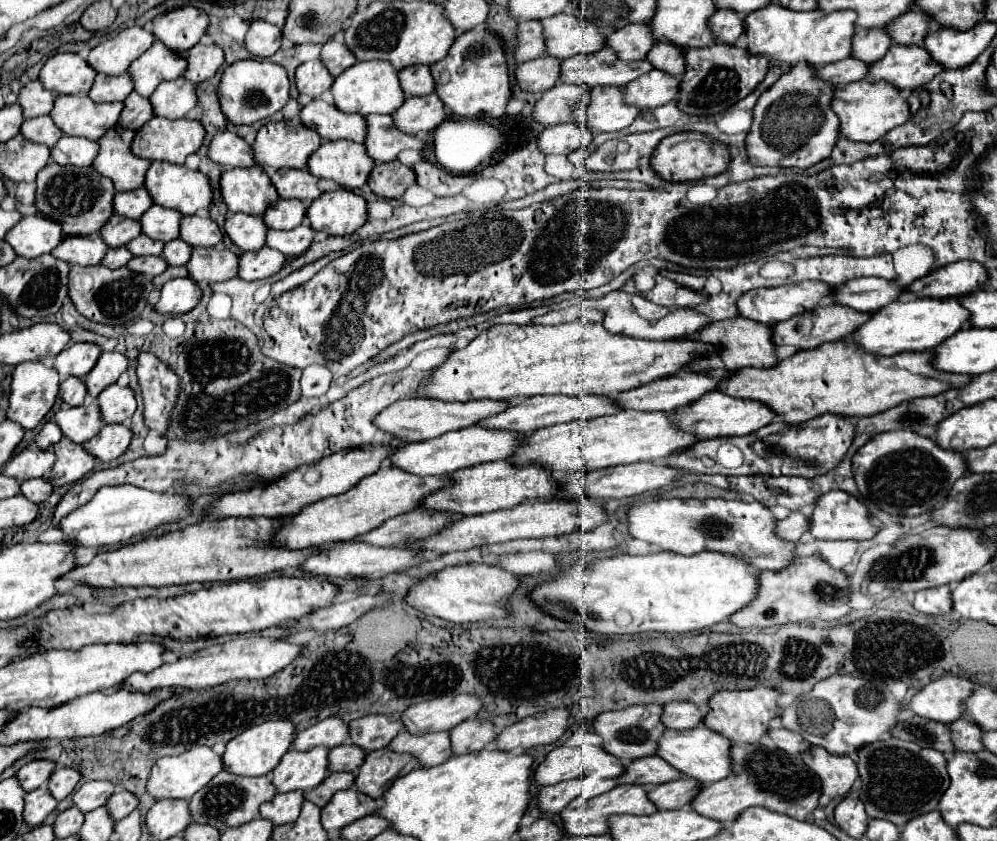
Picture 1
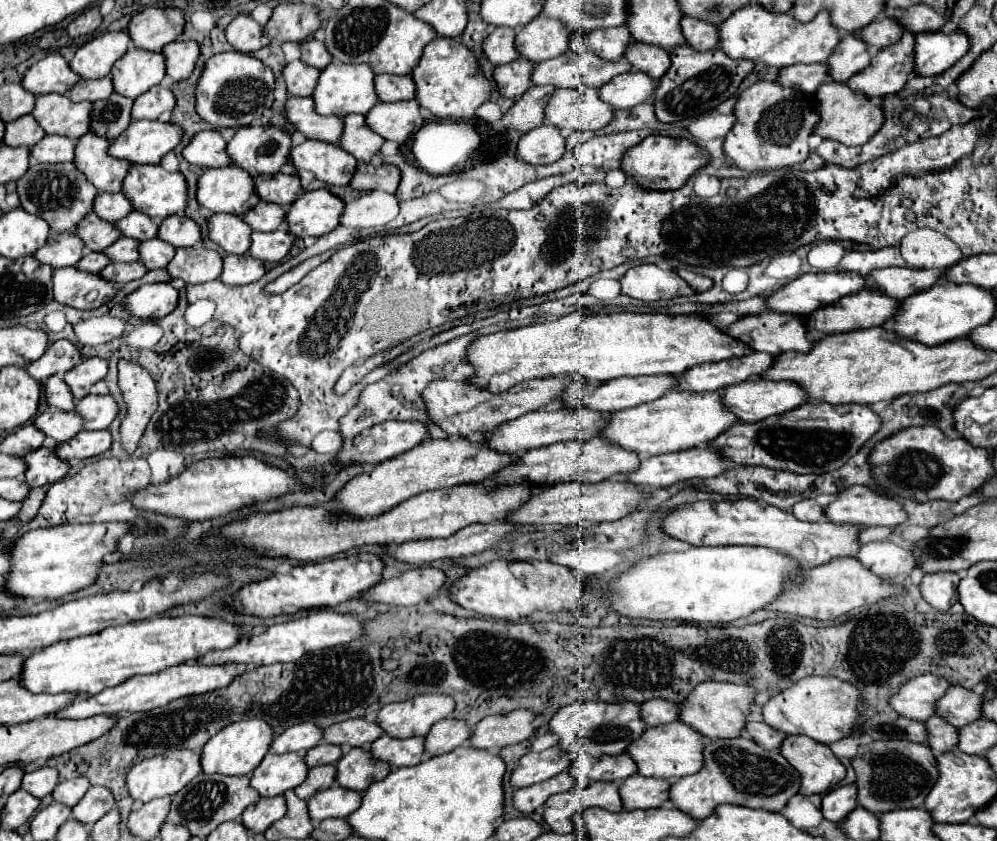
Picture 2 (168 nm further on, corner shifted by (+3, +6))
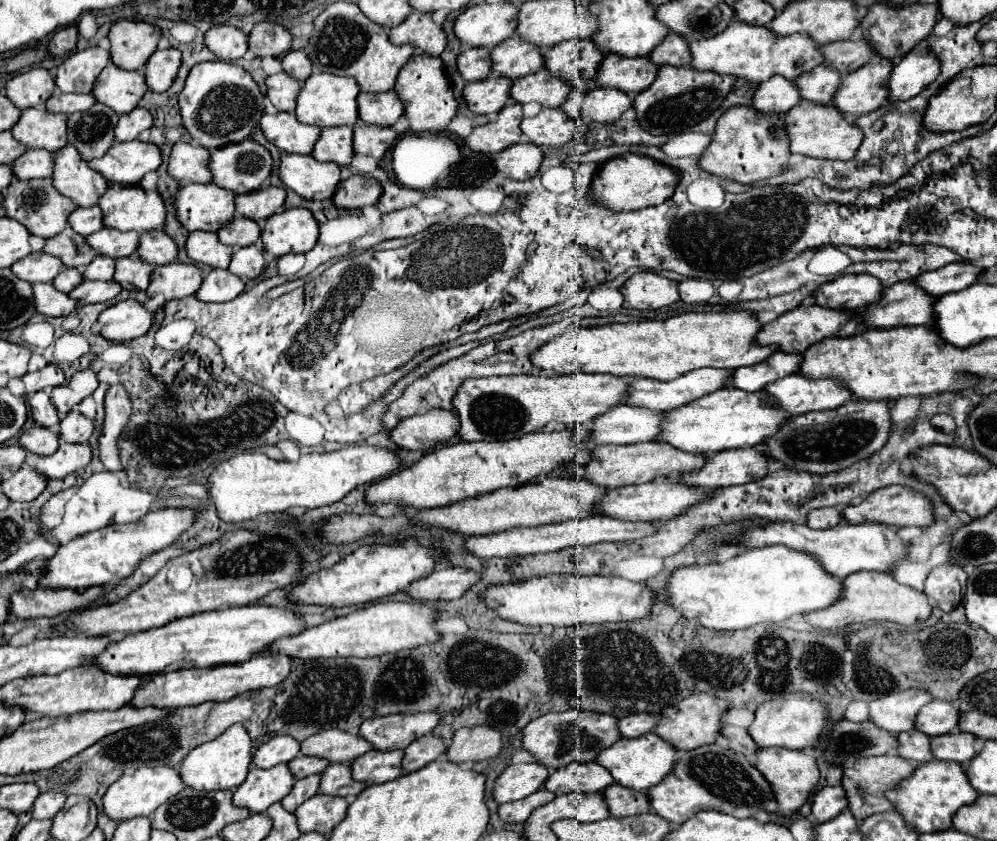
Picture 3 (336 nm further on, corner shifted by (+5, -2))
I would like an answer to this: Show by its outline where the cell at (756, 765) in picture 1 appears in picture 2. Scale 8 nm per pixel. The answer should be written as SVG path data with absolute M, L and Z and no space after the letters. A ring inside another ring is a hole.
M750 737L734 739L712 739L704 749L706 765L702 771L674 781L670 787L670 799L678 809L692 817L710 817L718 805L734 803L752 809L764 811L782 811L788 801L798 795L800 777L794 773L794 767L778 751L762 749Z

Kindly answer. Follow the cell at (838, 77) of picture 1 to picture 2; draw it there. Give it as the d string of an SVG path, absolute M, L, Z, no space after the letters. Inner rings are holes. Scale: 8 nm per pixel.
M826 63L822 65L790 65L786 69L780 69L778 81L784 87L796 87L802 93L814 93L818 85L822 85L830 77L830 71L826 69Z

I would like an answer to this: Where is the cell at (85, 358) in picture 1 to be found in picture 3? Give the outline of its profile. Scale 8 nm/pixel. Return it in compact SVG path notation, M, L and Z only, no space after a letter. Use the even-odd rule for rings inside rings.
M50 363L46 365L44 369L36 371L36 373L26 373L22 377L24 385L26 385L26 393L34 393L34 391L42 391L42 389L50 389L50 387L58 387L62 385L66 379L64 379L64 373L58 365Z

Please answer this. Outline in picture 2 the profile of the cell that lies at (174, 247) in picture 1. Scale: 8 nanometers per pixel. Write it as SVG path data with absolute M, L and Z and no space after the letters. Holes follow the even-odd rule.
M158 237L140 243L140 261L148 269L166 267L172 261L172 257L174 257L174 245L166 245L166 241L158 241Z

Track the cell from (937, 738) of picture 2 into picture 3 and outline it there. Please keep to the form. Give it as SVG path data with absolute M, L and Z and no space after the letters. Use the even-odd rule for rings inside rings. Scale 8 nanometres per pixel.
M914 729L908 733L900 733L898 735L898 747L896 747L896 755L904 757L906 761L916 761L912 765L920 765L932 759L930 753L930 739L924 733L916 733Z

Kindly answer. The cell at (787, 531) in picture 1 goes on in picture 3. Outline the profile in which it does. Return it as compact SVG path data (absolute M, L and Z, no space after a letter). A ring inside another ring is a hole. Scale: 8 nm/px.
M824 507L824 509L814 509L808 513L808 527L812 529L830 529L834 525L844 523L844 517L840 517L842 509L840 507Z

